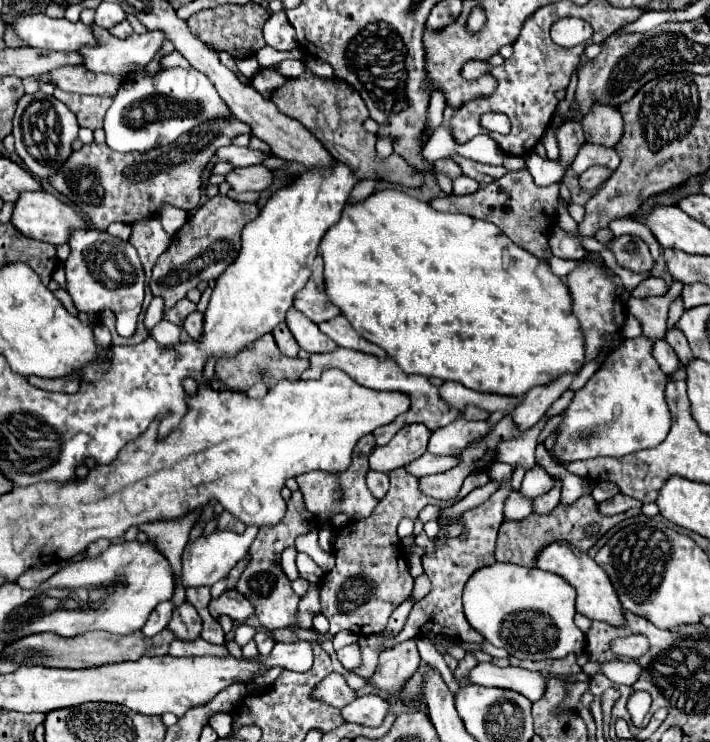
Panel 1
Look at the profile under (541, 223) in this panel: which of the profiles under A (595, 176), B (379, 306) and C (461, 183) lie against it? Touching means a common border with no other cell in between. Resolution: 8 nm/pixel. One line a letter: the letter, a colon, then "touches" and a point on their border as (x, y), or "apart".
A: apart
B: touches (496, 227)
C: touches (466, 194)

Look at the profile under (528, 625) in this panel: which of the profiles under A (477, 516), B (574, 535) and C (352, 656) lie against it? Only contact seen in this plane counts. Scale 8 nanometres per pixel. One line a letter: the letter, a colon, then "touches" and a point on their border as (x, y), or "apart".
A: touches (463, 605)
B: touches (515, 563)
C: apart

